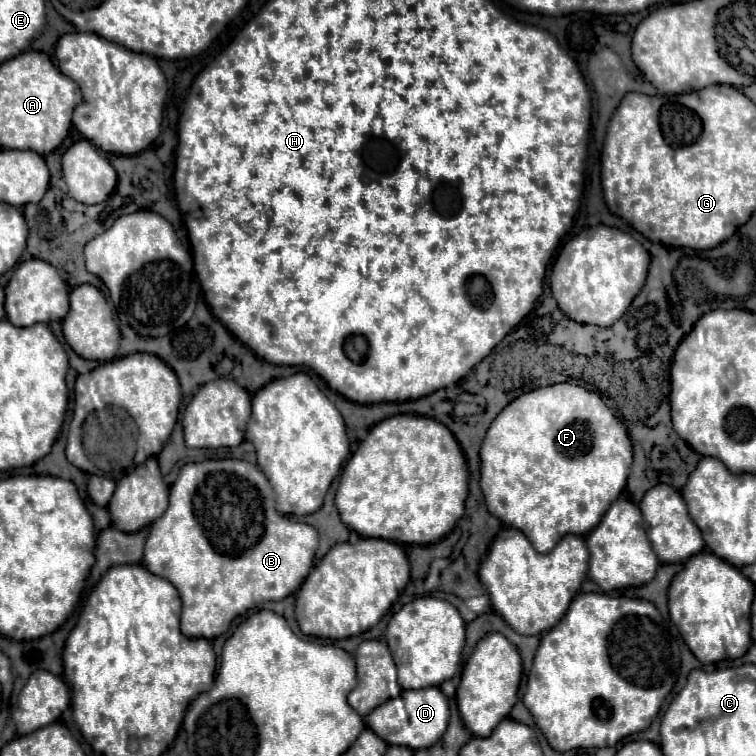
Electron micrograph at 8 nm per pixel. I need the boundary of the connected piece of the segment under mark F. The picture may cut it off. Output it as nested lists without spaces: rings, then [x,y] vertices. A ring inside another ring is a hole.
[[[557,383],[517,397],[491,423],[481,445],[481,489],[495,517],[525,533],[539,553],[549,553],[565,535],[587,537],[599,525],[609,505],[623,493],[631,463],[627,431],[601,397],[573,383]]]

